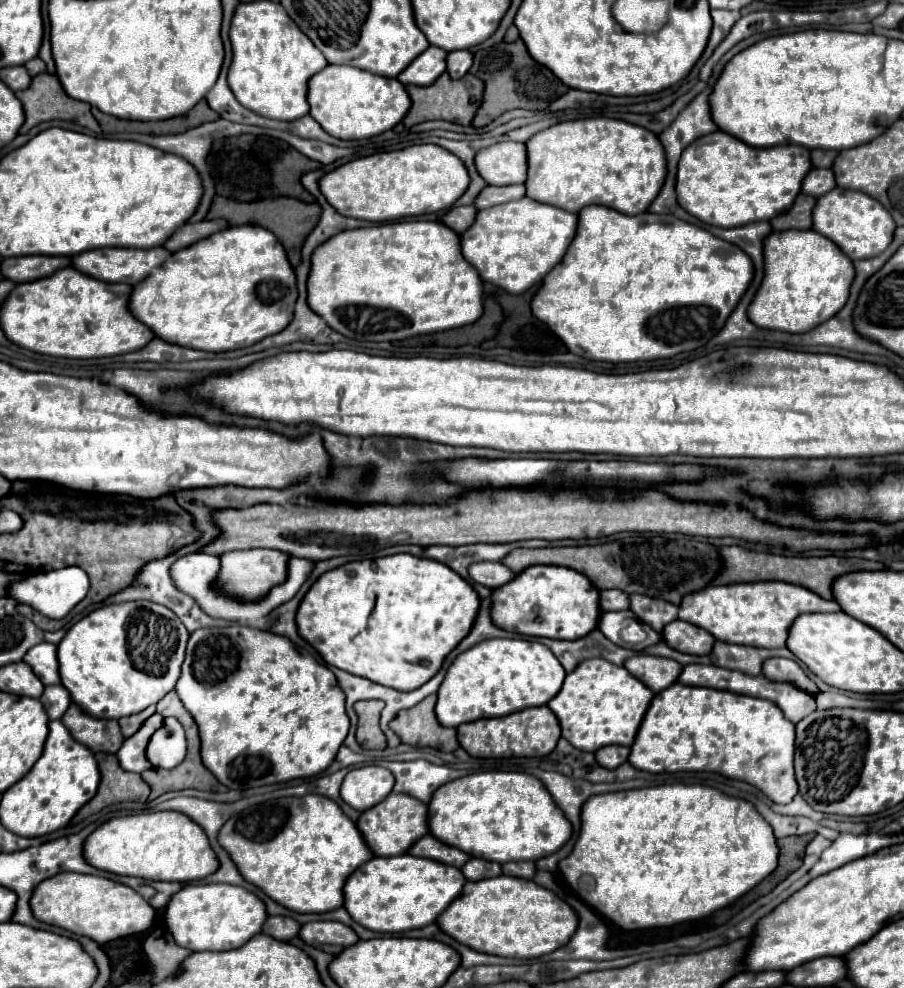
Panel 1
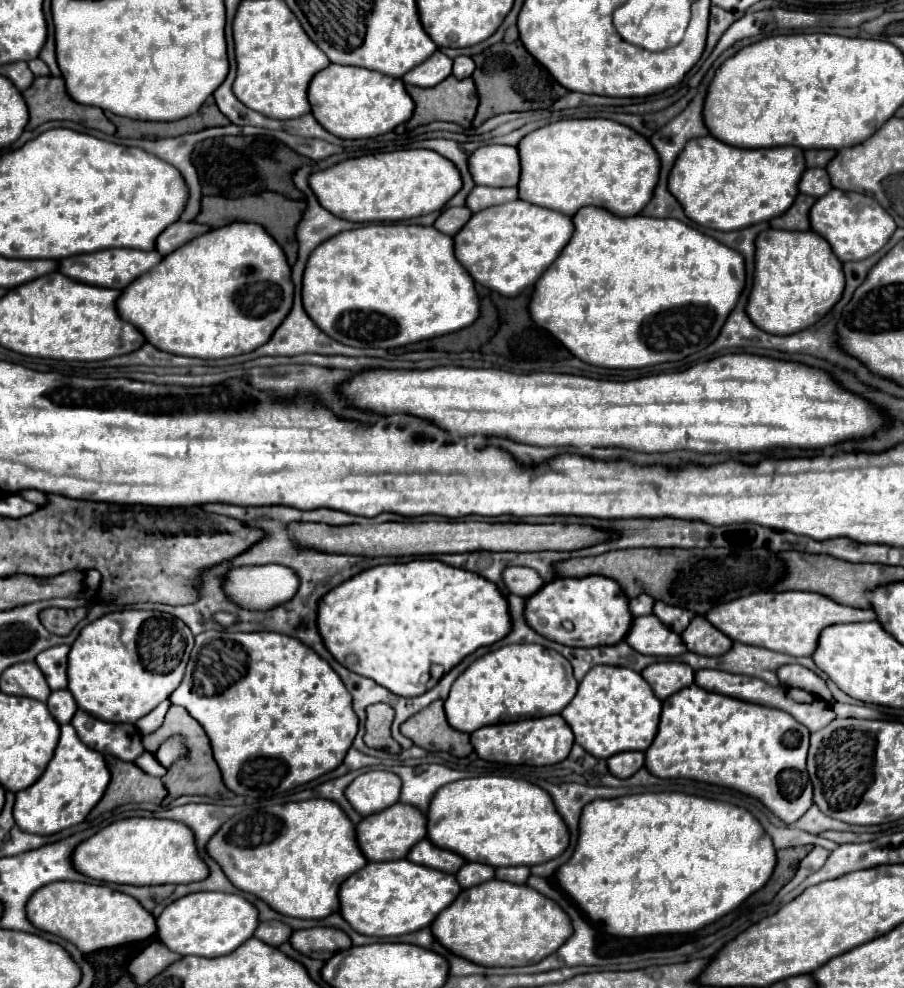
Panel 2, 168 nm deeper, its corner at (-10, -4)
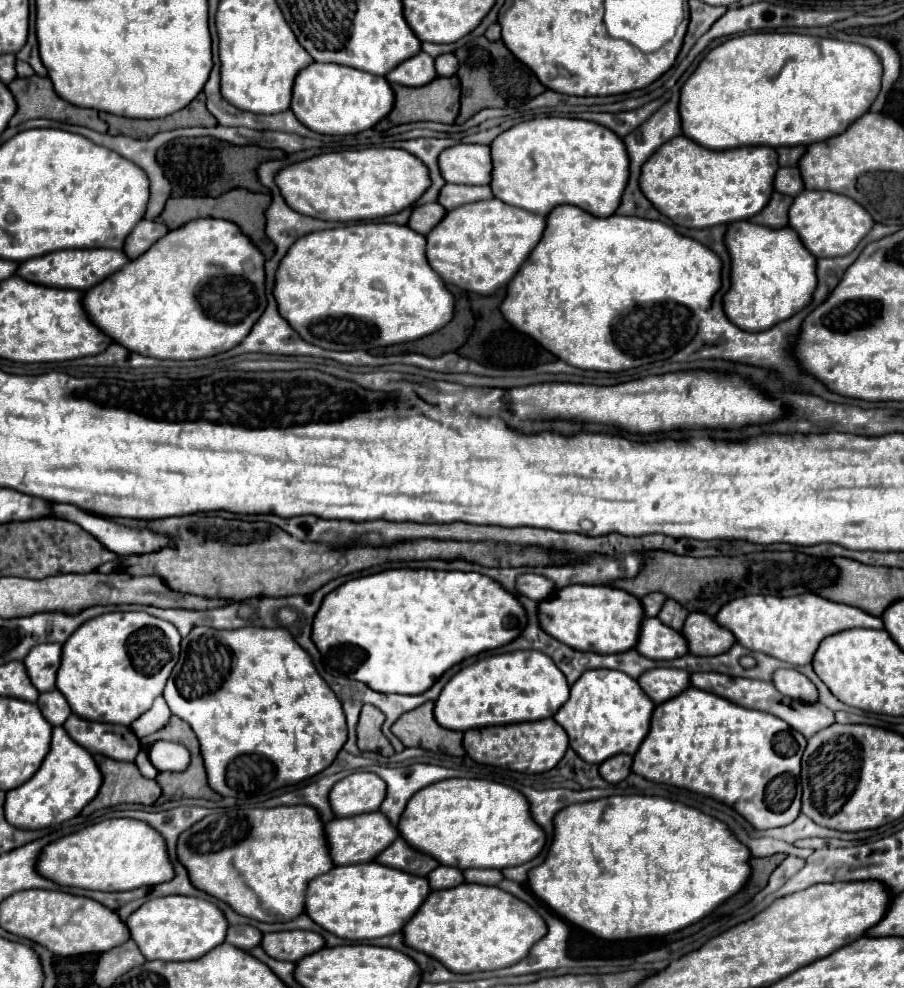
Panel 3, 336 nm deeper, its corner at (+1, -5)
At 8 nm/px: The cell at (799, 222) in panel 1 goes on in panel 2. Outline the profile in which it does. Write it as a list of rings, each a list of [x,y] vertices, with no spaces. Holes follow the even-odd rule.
[[[798,195],[794,205],[780,217],[772,219],[770,225],[774,229],[790,229],[790,231],[808,231],[810,229],[810,219],[808,213],[812,209],[812,205],[816,203],[814,197],[808,195]]]

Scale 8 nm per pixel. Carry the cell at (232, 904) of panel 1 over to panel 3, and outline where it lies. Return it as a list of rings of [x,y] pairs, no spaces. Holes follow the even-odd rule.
[[[163,896],[147,900],[127,918],[125,924],[147,960],[165,962],[195,960],[219,946],[227,932],[227,920],[221,910],[215,904],[193,896]]]

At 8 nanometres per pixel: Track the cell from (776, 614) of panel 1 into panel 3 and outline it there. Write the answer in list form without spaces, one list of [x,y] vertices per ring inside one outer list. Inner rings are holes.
[[[751,594],[725,604],[715,616],[719,624],[729,628],[739,644],[749,650],[763,652],[767,656],[775,656],[793,666],[811,664],[819,644],[823,638],[851,630],[851,628],[875,628],[883,630],[883,620],[871,616],[855,606],[831,602],[819,594],[801,594],[801,596],[763,596]]]

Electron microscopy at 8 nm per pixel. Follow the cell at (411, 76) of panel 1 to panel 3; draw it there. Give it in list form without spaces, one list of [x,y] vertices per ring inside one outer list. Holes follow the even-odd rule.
[[[425,52],[415,54],[413,58],[405,60],[397,68],[393,68],[385,78],[391,84],[403,84],[403,86],[423,86],[429,84],[437,76],[433,58]]]

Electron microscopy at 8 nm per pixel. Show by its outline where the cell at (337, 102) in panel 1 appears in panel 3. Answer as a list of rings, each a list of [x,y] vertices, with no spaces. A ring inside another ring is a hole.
[[[313,62],[293,82],[291,110],[301,124],[319,134],[357,134],[375,126],[393,108],[393,90],[381,76],[341,64]]]

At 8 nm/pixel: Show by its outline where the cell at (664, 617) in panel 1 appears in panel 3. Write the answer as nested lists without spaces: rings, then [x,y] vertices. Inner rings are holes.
[[[667,600],[657,618],[659,618],[663,624],[667,624],[669,628],[673,628],[673,630],[681,630],[687,616],[689,616],[687,608],[683,608],[683,606],[681,606],[679,602],[675,602],[675,600]],[[679,608],[681,608],[681,616],[679,616]],[[679,620],[681,620],[681,622],[679,622]]]

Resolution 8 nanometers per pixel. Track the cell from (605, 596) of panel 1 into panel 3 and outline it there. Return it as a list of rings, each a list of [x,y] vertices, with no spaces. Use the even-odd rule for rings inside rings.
[[[653,592],[653,594],[647,594],[645,598],[641,598],[643,602],[643,608],[645,608],[645,616],[657,616],[659,614],[659,608],[663,606],[667,598],[661,596],[661,592]]]

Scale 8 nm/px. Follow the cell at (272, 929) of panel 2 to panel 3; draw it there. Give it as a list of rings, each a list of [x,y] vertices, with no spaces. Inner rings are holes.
[[[229,926],[225,942],[235,948],[249,950],[261,942],[261,932],[253,926]]]

